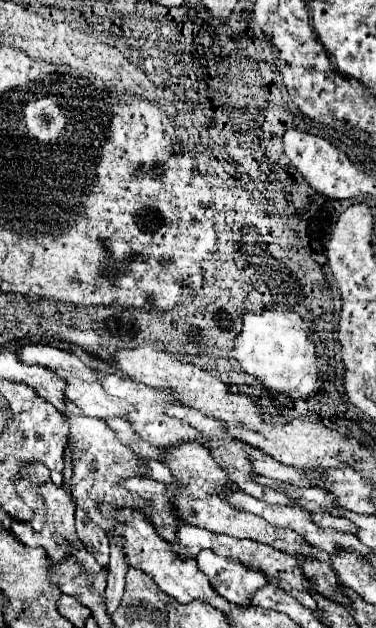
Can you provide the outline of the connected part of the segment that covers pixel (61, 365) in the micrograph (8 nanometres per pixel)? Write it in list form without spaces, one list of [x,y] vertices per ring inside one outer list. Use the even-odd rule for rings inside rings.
[[[30,343],[26,347],[20,349],[18,357],[28,363],[28,365],[44,365],[48,369],[54,369],[62,379],[66,379],[68,387],[66,387],[66,397],[78,405],[82,409],[82,413],[86,417],[98,417],[98,419],[108,419],[108,417],[128,417],[128,413],[134,409],[132,405],[124,403],[122,399],[118,397],[112,397],[104,391],[104,387],[100,385],[98,381],[98,371],[88,367],[86,363],[82,363],[74,353],[68,353],[68,351],[62,351],[58,347],[52,347],[52,345],[42,345],[42,343]]]

